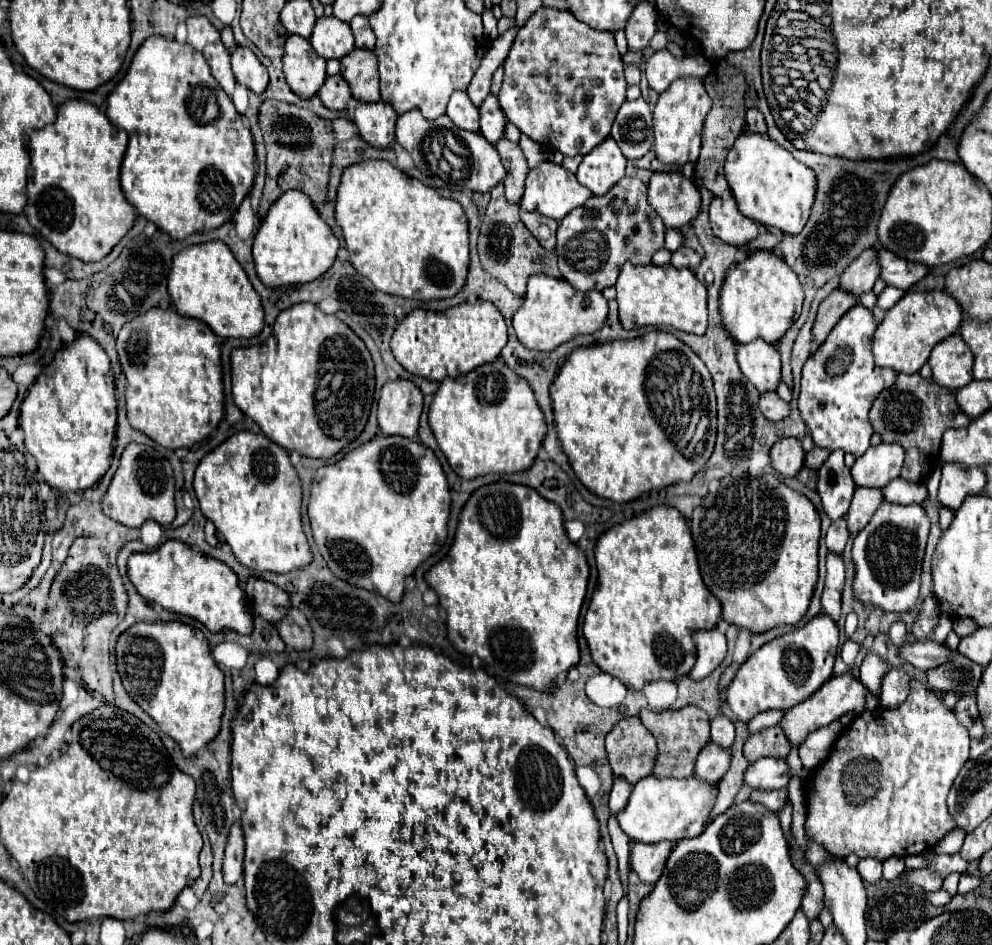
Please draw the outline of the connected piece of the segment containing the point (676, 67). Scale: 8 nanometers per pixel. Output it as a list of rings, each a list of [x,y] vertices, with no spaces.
[[[669,50],[655,52],[645,64],[645,76],[655,92],[665,92],[665,88],[677,78],[705,78],[711,72],[711,62],[703,55],[675,58]]]

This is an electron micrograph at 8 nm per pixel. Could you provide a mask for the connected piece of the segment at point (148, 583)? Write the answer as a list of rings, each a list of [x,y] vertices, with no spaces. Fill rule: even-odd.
[[[167,540],[151,552],[133,554],[127,562],[127,572],[135,590],[147,602],[159,604],[169,612],[195,618],[205,624],[209,632],[253,632],[253,616],[245,606],[245,594],[239,588],[237,574],[227,564],[205,554],[197,554],[185,542]]]

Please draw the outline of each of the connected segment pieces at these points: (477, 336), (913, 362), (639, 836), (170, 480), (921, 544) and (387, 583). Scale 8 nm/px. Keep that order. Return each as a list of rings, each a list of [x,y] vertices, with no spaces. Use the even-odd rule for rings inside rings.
[[[489,302],[459,304],[445,312],[413,310],[405,316],[391,338],[395,360],[413,376],[441,382],[471,372],[477,366],[495,362],[507,342],[507,326],[497,308]]]
[[[911,290],[893,308],[887,310],[883,322],[875,332],[873,338],[875,364],[905,374],[919,372],[921,366],[929,360],[933,346],[957,334],[961,322],[963,322],[963,308],[947,292],[931,290],[931,294],[927,294],[927,292]]]
[[[647,776],[633,786],[629,804],[619,812],[617,822],[621,830],[635,842],[661,842],[661,840],[683,840],[699,836],[709,824],[711,810],[717,798],[717,784],[699,780],[697,776],[689,778],[655,778]]]
[[[129,444],[103,498],[103,512],[129,528],[141,528],[145,520],[155,520],[161,526],[171,524],[175,520],[175,476],[165,456],[151,446]]]
[[[883,502],[869,524],[857,534],[853,542],[853,564],[855,564],[855,580],[853,580],[853,590],[861,602],[873,604],[881,608],[883,612],[907,612],[911,610],[917,600],[919,600],[919,580],[921,580],[921,562],[925,554],[925,544],[929,536],[929,516],[919,504],[893,504],[893,502]]]
[[[377,434],[371,442],[351,450],[343,460],[317,472],[309,498],[309,518],[315,542],[329,570],[357,588],[399,602],[405,578],[411,576],[447,540],[451,492],[443,468],[431,448],[403,436]]]

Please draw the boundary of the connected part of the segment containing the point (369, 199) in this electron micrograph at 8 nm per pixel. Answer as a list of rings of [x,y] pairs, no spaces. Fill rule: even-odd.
[[[369,160],[343,172],[335,218],[347,242],[349,262],[381,292],[441,300],[463,288],[469,272],[469,226],[461,204],[439,196],[389,162]]]

